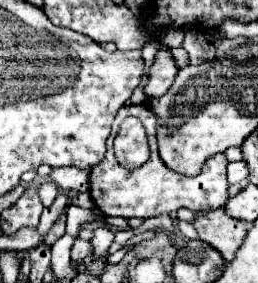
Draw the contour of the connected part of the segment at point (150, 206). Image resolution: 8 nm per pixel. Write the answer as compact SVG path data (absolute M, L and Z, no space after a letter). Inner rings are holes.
M124 106L114 124L112 124L112 134L108 138L108 152L104 156L102 162L98 162L92 170L90 170L90 196L94 200L94 204L102 210L104 216L124 216L124 218L152 218L164 212L176 212L178 208L190 208L194 212L208 212L208 210L216 210L216 208L224 208L228 202L228 180L226 180L226 166L228 160L224 154L220 156L212 156L212 160L208 160L208 164L204 164L204 172L200 176L188 178L188 176L176 176L176 172L164 168L164 162L158 156L158 146L156 146L156 116L152 116L152 112L148 112L148 108L132 108L132 106ZM126 116L136 116L140 118L140 122L144 122L146 128L146 136L148 136L148 144L150 144L150 158L148 162L144 162L140 168L136 170L126 170L122 168L116 158L114 158L114 150L112 150L112 140L118 132L118 124L126 118Z

